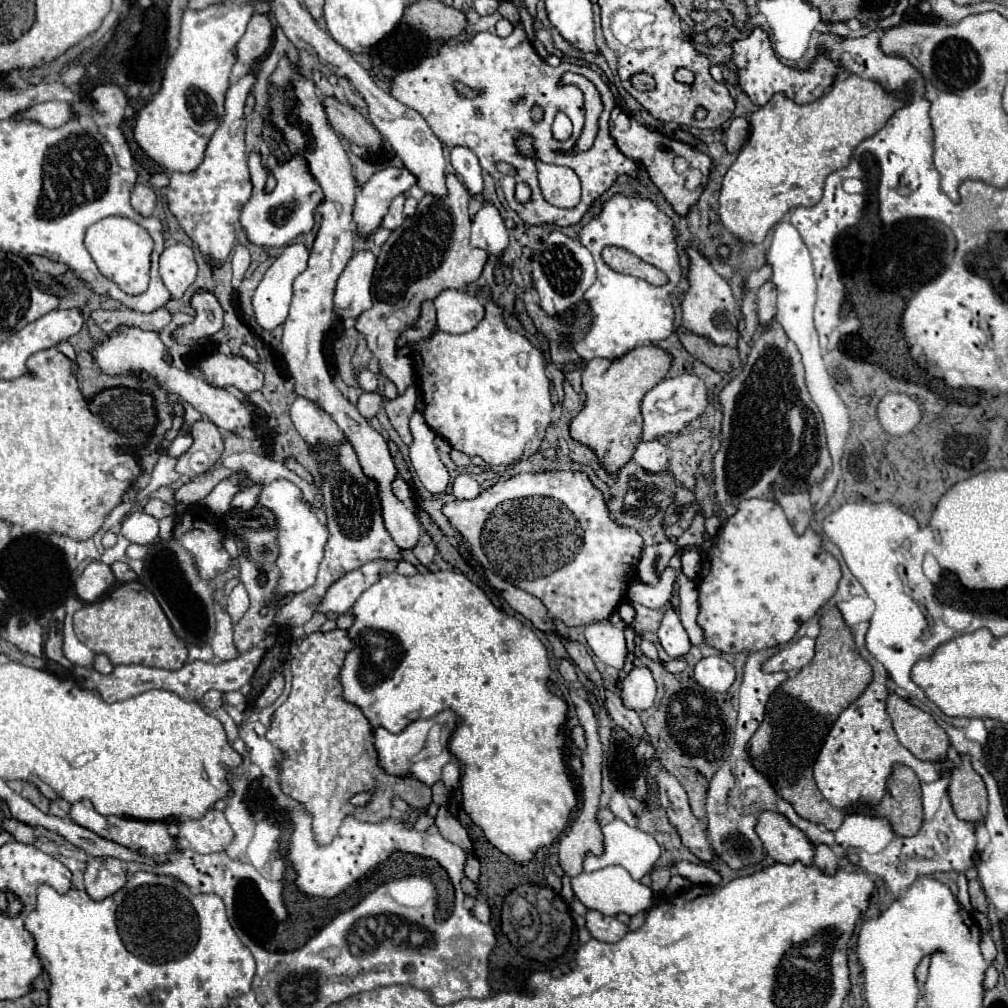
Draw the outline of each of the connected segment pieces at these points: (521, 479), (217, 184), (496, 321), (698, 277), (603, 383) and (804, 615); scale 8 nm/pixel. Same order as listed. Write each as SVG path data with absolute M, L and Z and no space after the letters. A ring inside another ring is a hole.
M583 472L517 474L481 490L473 500L447 502L441 512L467 540L483 568L537 596L549 616L563 620L569 628L609 618L619 606L643 550L643 538L637 532L609 522L603 494ZM539 496L557 502L539 502ZM575 520L583 530L581 548Z
M247 74L239 82L231 84L225 100L225 116L223 124L211 136L205 158L197 170L189 174L171 174L171 182L167 186L167 206L175 220L181 224L185 234L197 244L199 252L207 256L211 266L223 266L227 260L233 240L235 240L235 224L239 222L241 208L247 204L251 196L251 178L247 170L247 154L245 154L245 98L255 84L255 76Z
M489 290L481 294L487 298L485 318L473 330L465 334L447 334L435 330L433 302L423 302L421 318L401 336L401 344L409 344L413 350L417 384L425 402L425 422L429 428L437 436L445 438L451 448L467 456L479 456L489 466L509 466L533 456L543 442L553 410L549 378L545 376L543 354L525 336L511 332L505 326L501 308L491 302Z
M689 248L687 250L689 258L691 258L691 272L689 272L689 290L685 294L685 300L681 304L683 310L683 320L685 324L689 324L687 328L697 334L697 336L705 336L709 338L713 344L717 346L725 346L731 342L731 338L737 334L739 322L741 322L741 314L739 314L739 304L733 298L733 290L729 286L729 282L725 278L721 278L709 264L709 260L705 260L697 250Z
M639 346L639 350L631 350L631 354L625 354L619 362L611 362L605 358L593 358L587 362L585 370L583 370L583 392L585 392L585 402L581 412L571 420L569 426L569 434L573 440L585 444L587 448L591 448L597 454L599 464L613 476L619 474L619 470L631 460L639 440L641 440L641 426L643 426L643 418L641 418L641 400L643 396L655 386L659 384L665 374L671 368L671 354L657 348L657 346Z
M751 498L739 504L739 510L731 520L721 526L721 534L715 536L707 560L699 574L699 626L705 632L705 642L721 652L755 652L763 648L775 648L787 644L799 626L813 618L817 610L835 594L841 580L839 562L821 548L821 538L807 528L803 536L797 536L787 522L783 508L773 500Z

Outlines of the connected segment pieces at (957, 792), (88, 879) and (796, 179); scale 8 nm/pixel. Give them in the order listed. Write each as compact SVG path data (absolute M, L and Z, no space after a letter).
M963 756L963 768L955 768L951 772L949 798L959 820L981 824L987 816L987 790L979 774L971 768L967 756Z
M91 858L85 870L85 892L93 900L103 900L127 882L123 864L117 858Z
M851 74L851 78L845 78L843 82L837 80L837 82L831 86L831 90L829 90L827 94L823 94L823 98L819 98L819 100L815 100L815 102L811 102L811 104L797 106L797 104L791 102L785 94L775 94L765 106L761 106L757 112L751 114L751 120L749 120L749 124L751 124L751 136L749 136L749 140L743 144L743 148L739 150L739 156L737 156L737 160L733 162L733 166L731 166L731 168L727 170L727 174L723 176L723 186L721 186L721 194L719 194L719 218L721 218L723 226L725 226L741 244L761 244L761 242L765 240L767 232L783 218L783 214L787 214L789 210L795 210L795 208L799 208L799 206L805 206L805 208L815 206L815 204L821 200L821 196L823 196L823 182L825 182L825 178L827 178L831 172L835 172L835 170L839 170L839 168L845 168L845 166L849 164L849 158L851 158L851 152L855 150L855 146L861 144L865 138L871 138L875 132L879 132L879 130L883 128L883 122L887 122L887 118L891 118L891 114L893 114L897 108L899 108L899 98L891 98L891 94L887 94L881 86L875 86L875 82L871 82L871 80L855 78L855 74Z

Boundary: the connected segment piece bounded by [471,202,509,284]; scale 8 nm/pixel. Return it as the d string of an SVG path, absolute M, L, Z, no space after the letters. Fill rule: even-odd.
M485 202L485 206L477 212L471 228L471 244L475 248L483 248L491 258L495 258L495 270L493 278L495 284L503 282L503 250L509 246L509 232L497 212L497 208L491 202Z

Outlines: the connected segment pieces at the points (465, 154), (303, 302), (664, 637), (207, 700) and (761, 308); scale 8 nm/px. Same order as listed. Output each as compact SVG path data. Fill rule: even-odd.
M463 146L451 148L451 164L455 172L459 174L459 180L467 188L471 196L477 196L483 192L483 176L481 176L481 166L475 154Z
M281 58L275 72L269 78L269 122L283 132L283 138L293 146L297 154L301 154L307 160L307 168L315 182L323 188L323 202L317 206L317 212L321 214L319 232L315 236L307 270L301 272L293 282L293 302L291 312L283 324L283 340L281 340L281 354L287 366L289 376L295 380L297 394L307 394L307 398L315 398L323 410L331 410L331 416L335 422L339 422L339 428L347 434L347 440L353 444L355 452L359 454L359 462L363 466L363 472L369 478L375 478L379 482L379 496L383 504L383 520L385 528L393 536L395 544L401 550L411 550L419 542L421 536L421 524L415 516L415 512L407 506L403 506L401 500L391 492L391 482L397 476L393 458L389 454L387 442L383 436L357 412L357 408L343 398L343 394L335 388L333 378L329 374L329 366L323 354L323 340L325 332L329 332L333 324L333 292L339 274L347 266L349 258L353 256L353 224L351 224L351 212L355 202L355 178L351 174L351 162L349 156L335 134L335 130L329 126L325 106L321 102L321 96L315 90L313 80L305 80L299 72L299 68L289 60Z
M675 610L665 612L663 624L659 628L659 642L671 658L681 658L689 652L691 642L689 642L689 636L687 636L685 628L681 626L681 620L679 620Z
M209 690L205 696L203 696L203 704L209 708L209 710L217 710L223 706L223 694L217 692L217 690Z
M765 282L757 292L757 318L763 328L767 328L777 316L775 296L777 292L775 292L775 286L771 286L771 282Z

